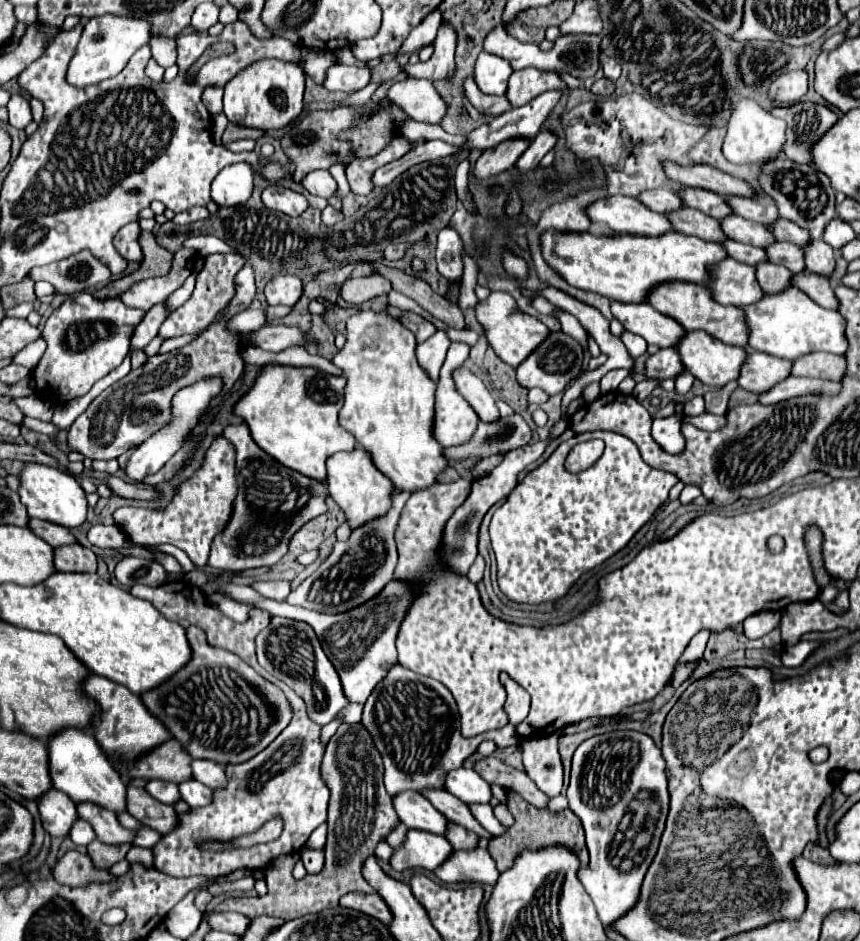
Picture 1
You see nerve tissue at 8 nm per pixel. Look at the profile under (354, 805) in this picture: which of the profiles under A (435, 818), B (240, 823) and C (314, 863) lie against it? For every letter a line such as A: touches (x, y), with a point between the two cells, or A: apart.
A: touches (395, 810)
B: touches (325, 782)
C: touches (317, 872)

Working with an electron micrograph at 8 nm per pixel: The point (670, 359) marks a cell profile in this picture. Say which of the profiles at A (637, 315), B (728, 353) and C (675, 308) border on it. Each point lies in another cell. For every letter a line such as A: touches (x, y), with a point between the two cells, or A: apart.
A: touches (667, 348)
B: touches (680, 358)
C: apart

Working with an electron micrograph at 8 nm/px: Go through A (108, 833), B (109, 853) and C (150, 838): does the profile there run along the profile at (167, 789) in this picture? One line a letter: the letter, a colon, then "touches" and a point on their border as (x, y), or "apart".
A: apart
B: apart
C: apart

